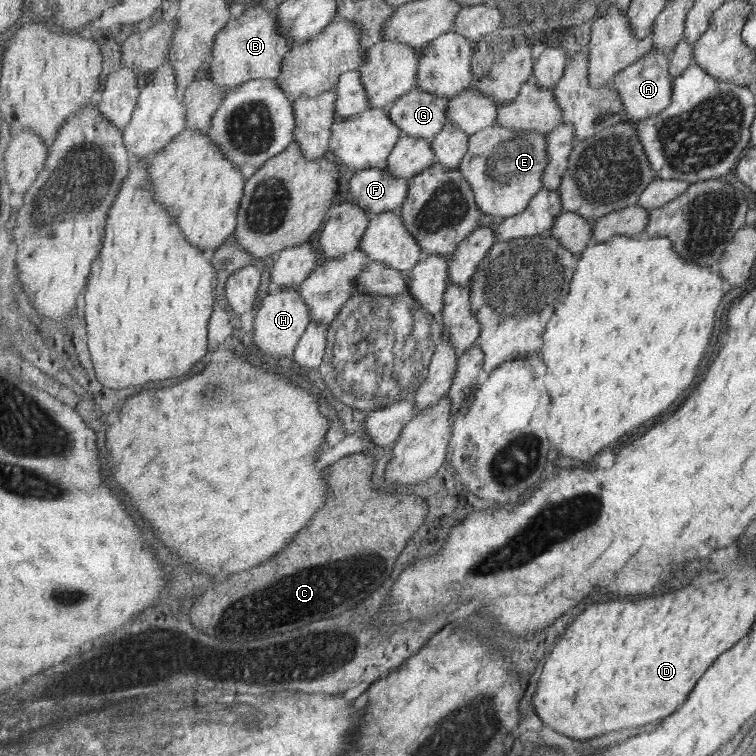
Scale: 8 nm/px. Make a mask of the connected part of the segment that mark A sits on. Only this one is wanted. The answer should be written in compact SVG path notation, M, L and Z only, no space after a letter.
M653 49L629 68L621 70L614 76L609 90L619 92L621 102L625 106L625 114L627 114L626 121L638 123L669 108L669 104L673 100L673 87L676 84L675 76L671 76L671 72L669 72L671 60L671 56Z

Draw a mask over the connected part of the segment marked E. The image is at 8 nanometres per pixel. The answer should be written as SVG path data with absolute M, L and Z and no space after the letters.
M496 123L470 137L469 150L459 170L471 182L480 209L498 220L525 211L533 197L544 188L545 170L549 168L548 134L535 130L516 134Z

